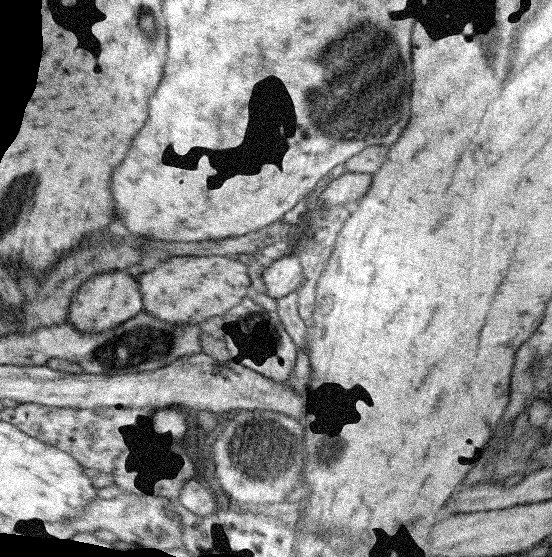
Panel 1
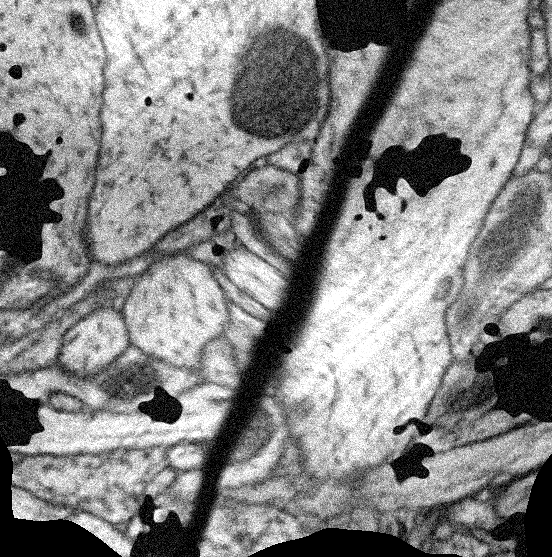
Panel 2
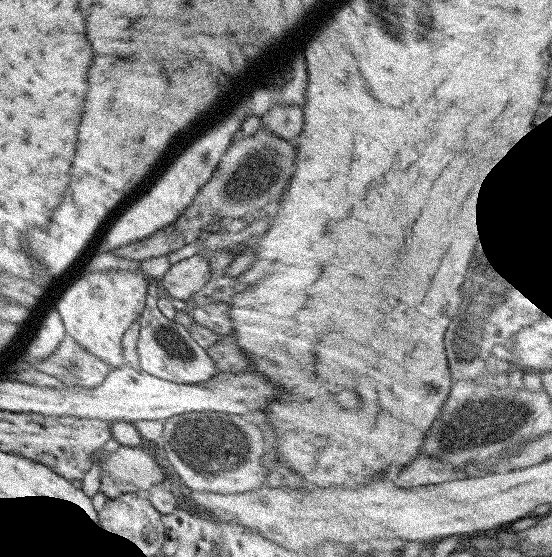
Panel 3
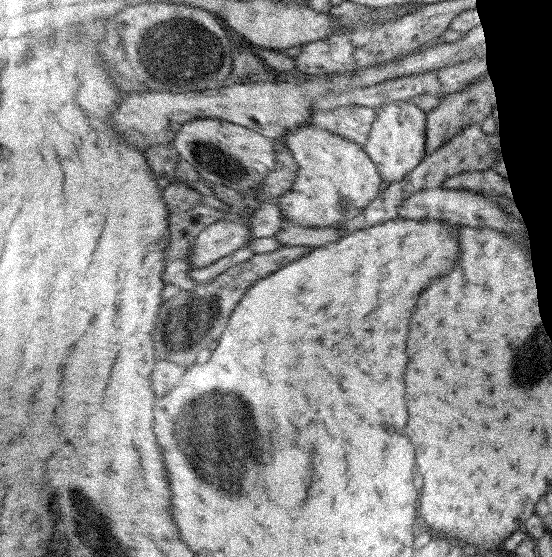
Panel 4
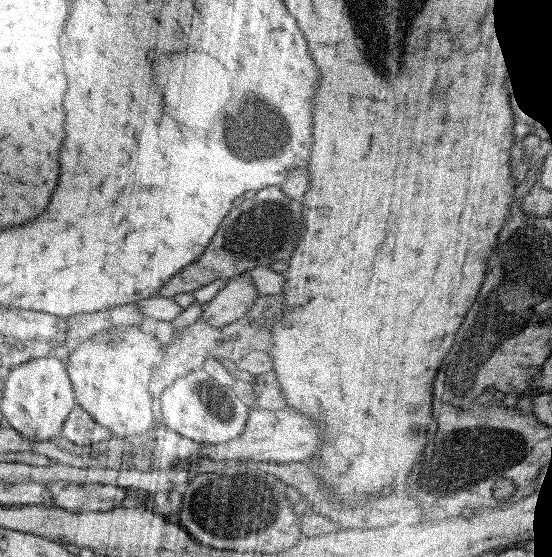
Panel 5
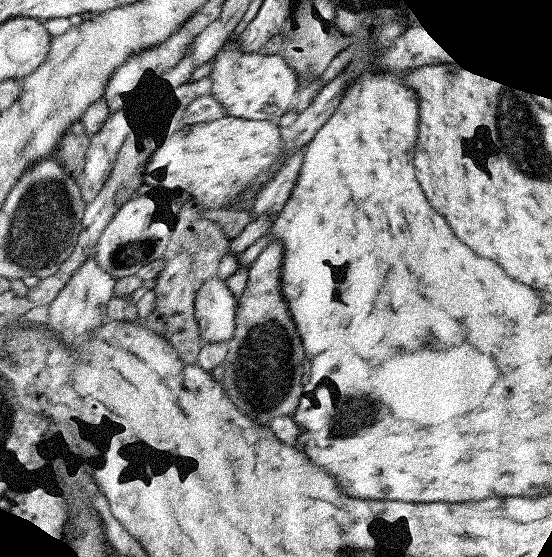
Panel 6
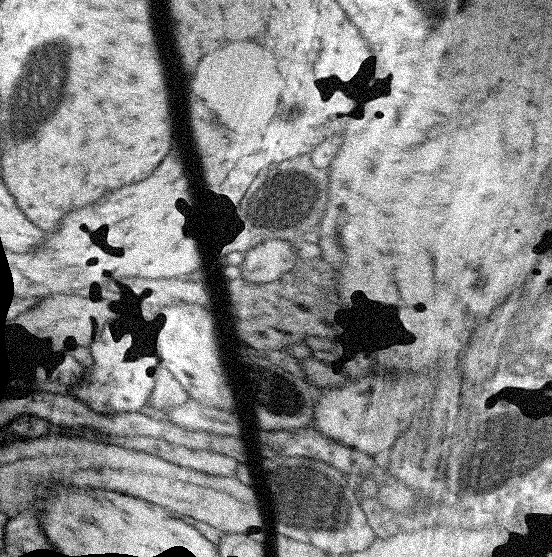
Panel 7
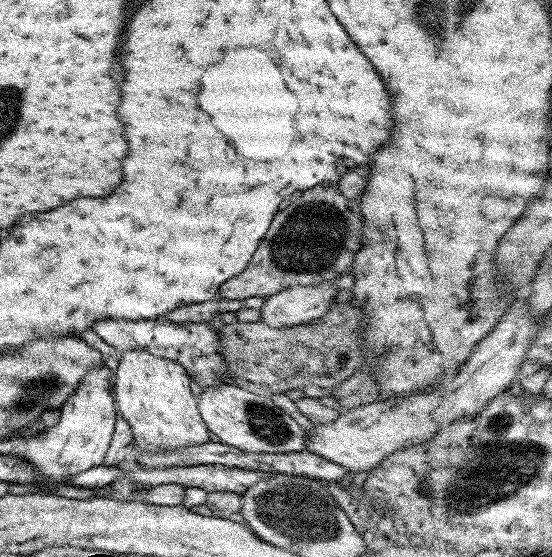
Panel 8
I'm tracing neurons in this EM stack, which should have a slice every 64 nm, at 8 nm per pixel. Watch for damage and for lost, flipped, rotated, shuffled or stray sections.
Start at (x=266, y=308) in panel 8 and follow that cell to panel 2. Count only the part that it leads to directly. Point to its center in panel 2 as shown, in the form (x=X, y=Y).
(x=257, y=280)

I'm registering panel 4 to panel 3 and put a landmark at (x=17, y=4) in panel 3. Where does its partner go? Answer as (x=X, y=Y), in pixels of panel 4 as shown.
(x=477, y=466)

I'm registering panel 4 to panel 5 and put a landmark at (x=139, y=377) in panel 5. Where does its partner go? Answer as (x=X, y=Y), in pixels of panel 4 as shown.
(x=307, y=175)

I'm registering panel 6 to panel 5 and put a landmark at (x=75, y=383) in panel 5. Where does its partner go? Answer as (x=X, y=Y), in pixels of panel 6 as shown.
(x=251, y=124)

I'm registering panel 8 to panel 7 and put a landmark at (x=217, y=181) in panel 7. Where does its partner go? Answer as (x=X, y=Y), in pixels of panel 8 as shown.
(x=237, y=215)

